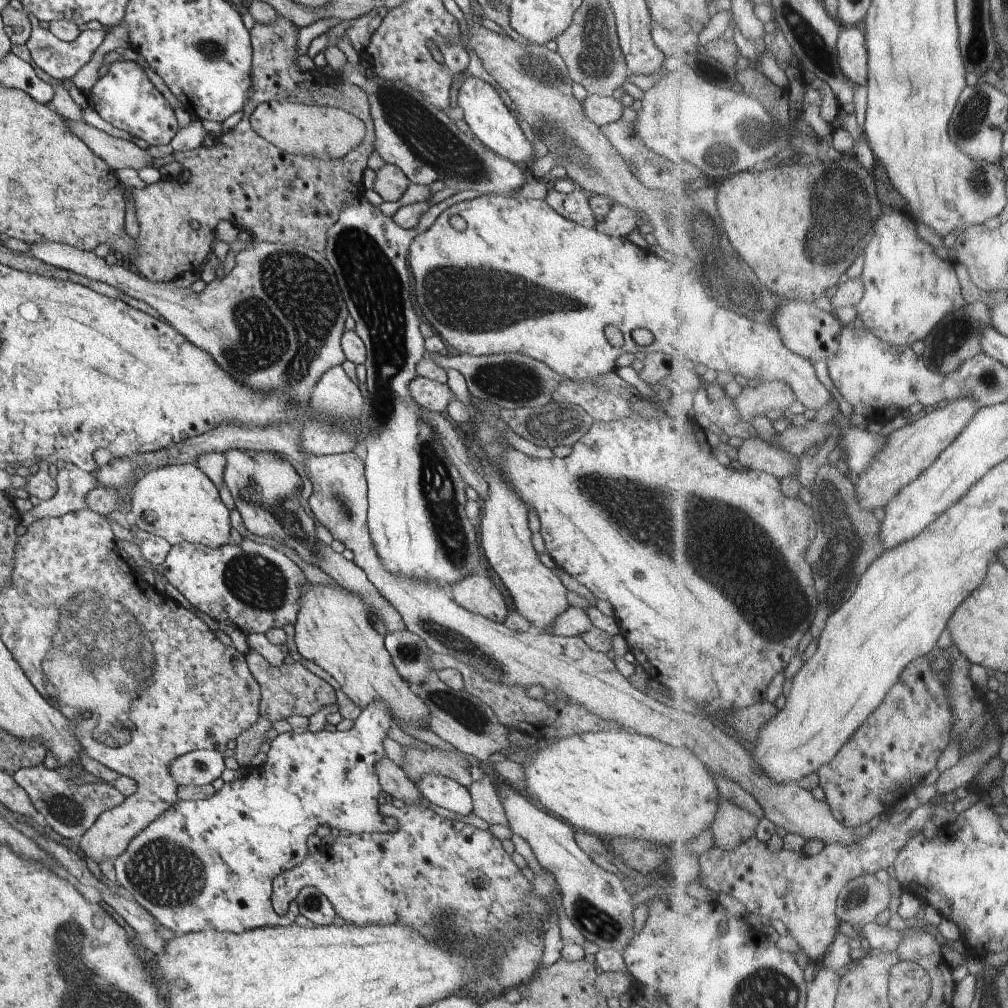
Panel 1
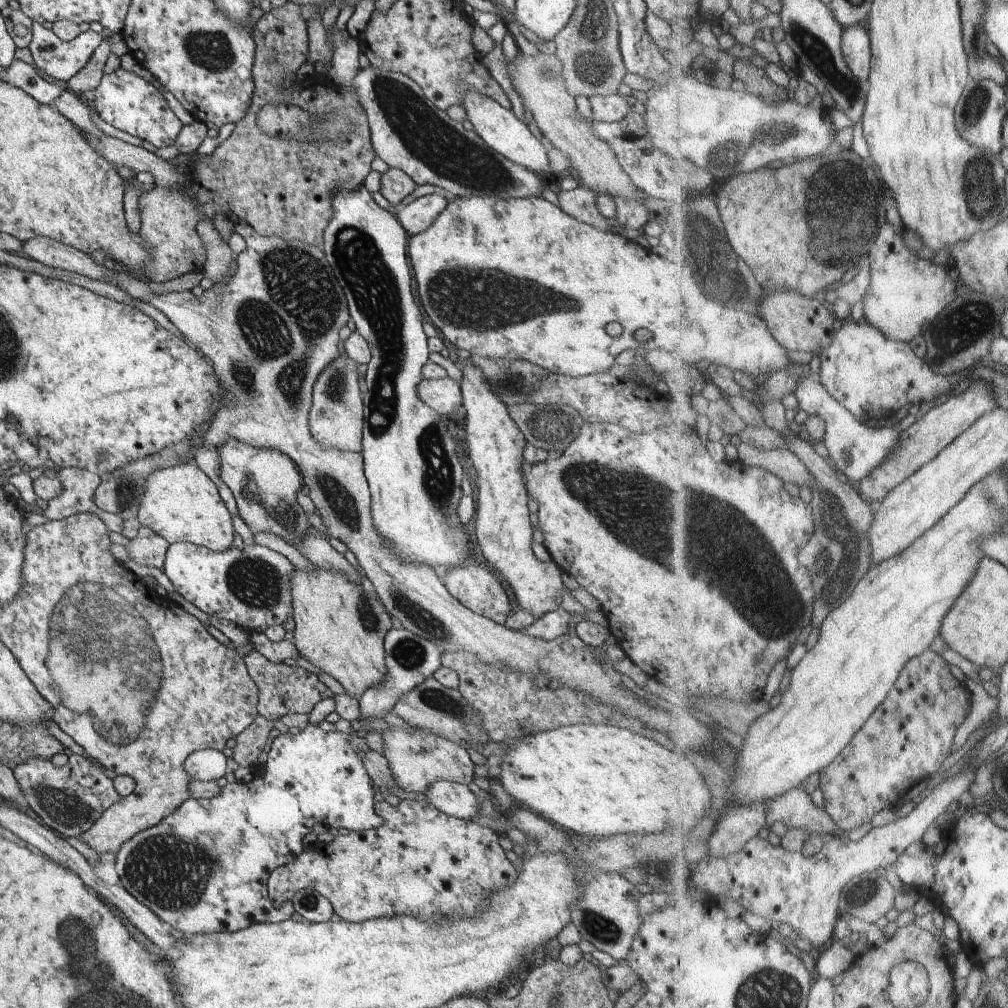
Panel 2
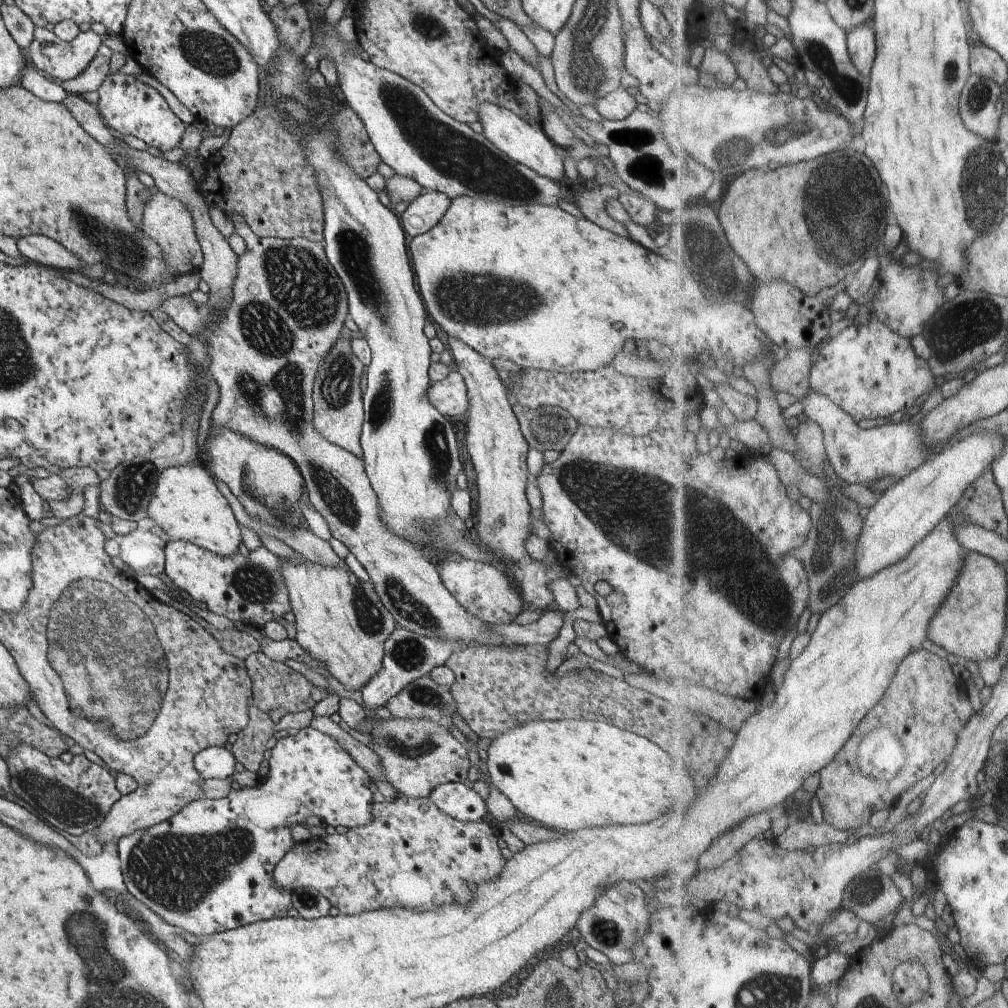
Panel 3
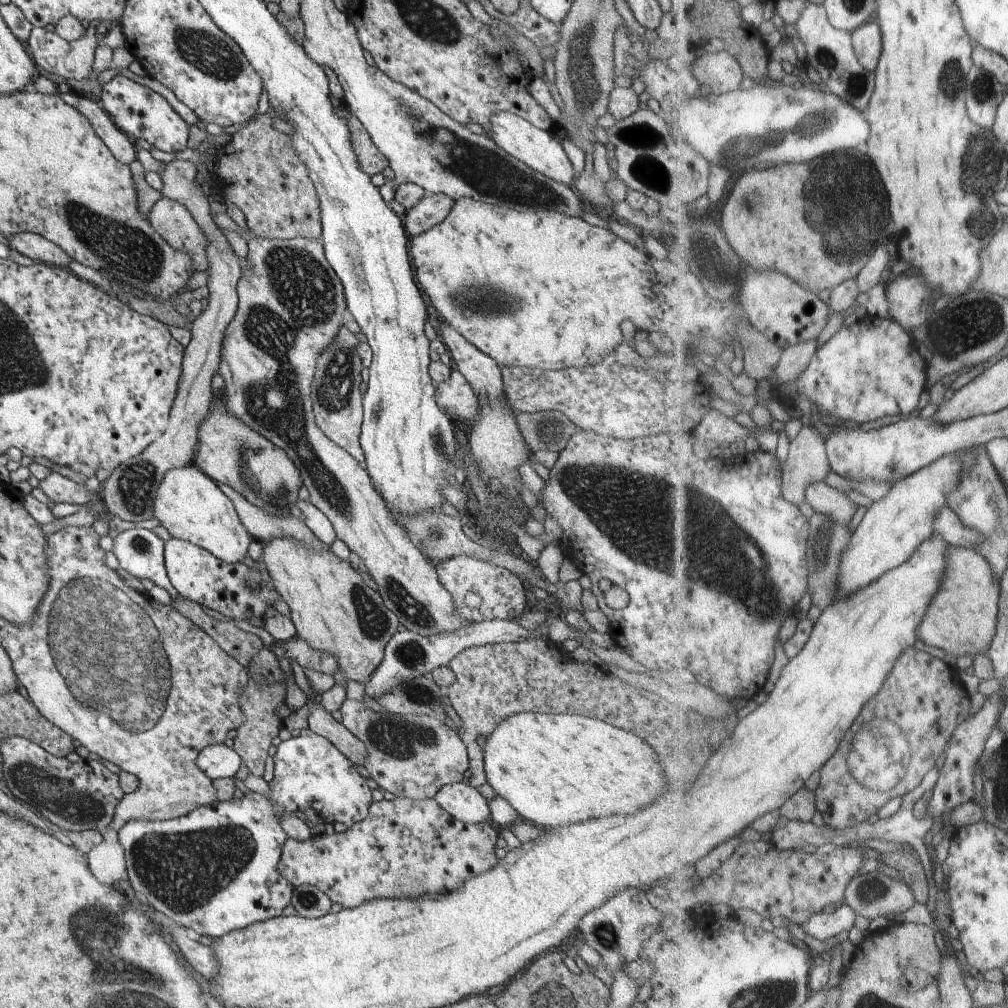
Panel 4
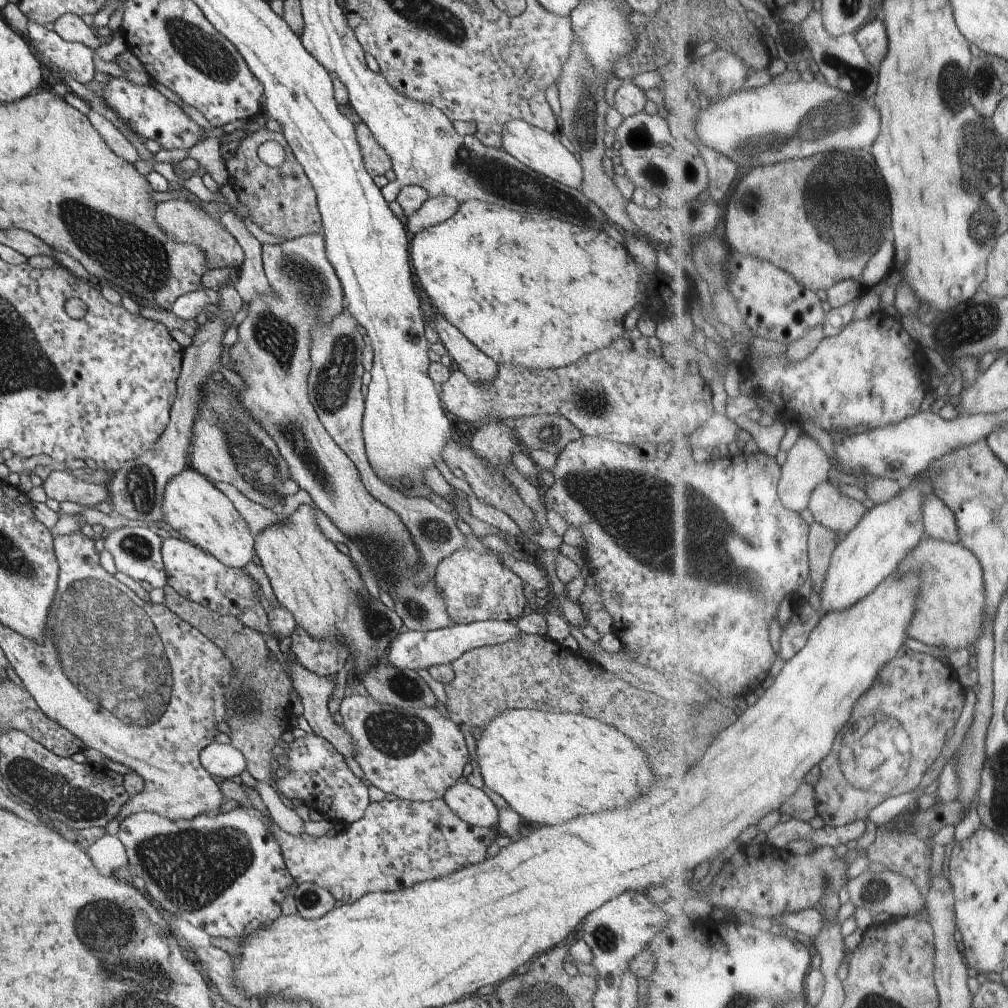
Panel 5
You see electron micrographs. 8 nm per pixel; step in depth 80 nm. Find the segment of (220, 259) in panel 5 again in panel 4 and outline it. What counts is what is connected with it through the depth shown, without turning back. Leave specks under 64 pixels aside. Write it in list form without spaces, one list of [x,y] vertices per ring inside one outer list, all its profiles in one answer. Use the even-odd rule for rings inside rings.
[[[163,197],[152,206],[147,218],[165,242],[174,250],[184,250],[192,258],[192,268],[208,270],[208,238],[186,206]]]

